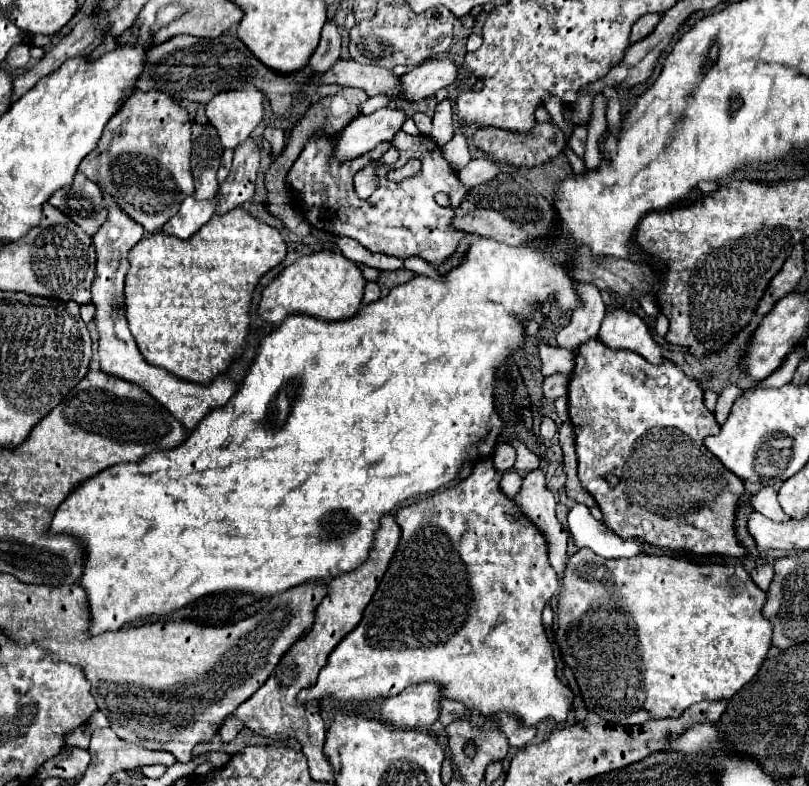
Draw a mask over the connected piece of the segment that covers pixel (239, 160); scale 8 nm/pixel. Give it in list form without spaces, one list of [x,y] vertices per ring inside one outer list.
[[[248,137],[244,143],[236,147],[230,175],[220,185],[222,199],[218,205],[218,213],[230,211],[254,195],[254,179],[258,173],[258,163],[260,163],[260,149],[256,141]]]

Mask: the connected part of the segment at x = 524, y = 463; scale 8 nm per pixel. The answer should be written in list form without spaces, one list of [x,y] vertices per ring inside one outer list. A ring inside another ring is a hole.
[[[510,439],[510,443],[516,447],[516,451],[518,451],[518,459],[516,459],[516,465],[514,465],[514,469],[518,469],[518,471],[532,471],[532,469],[538,469],[538,465],[540,465],[540,459],[532,453],[532,451],[528,451],[520,441],[516,441],[516,439]]]

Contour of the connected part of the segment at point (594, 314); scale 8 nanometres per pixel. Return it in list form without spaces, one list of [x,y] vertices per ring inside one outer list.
[[[578,283],[578,291],[582,297],[582,305],[572,313],[570,323],[556,335],[558,345],[572,353],[588,339],[598,337],[598,331],[606,313],[606,305],[602,301],[598,287],[588,283]]]

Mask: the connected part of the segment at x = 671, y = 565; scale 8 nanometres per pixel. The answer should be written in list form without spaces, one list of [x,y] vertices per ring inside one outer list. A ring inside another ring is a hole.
[[[580,549],[578,553],[570,555],[566,561],[564,577],[560,579],[560,597],[556,617],[558,627],[554,633],[554,643],[560,647],[564,663],[574,671],[578,687],[582,691],[584,703],[588,711],[608,719],[610,723],[622,725],[638,725],[648,719],[662,719],[662,717],[678,717],[684,709],[698,701],[712,701],[712,699],[726,699],[732,697],[738,689],[742,689],[762,665],[770,641],[772,641],[772,625],[762,617],[762,605],[766,601],[766,593],[754,585],[750,575],[740,565],[696,565],[688,559],[676,559],[666,555],[636,555],[630,559],[602,559],[590,549]]]

